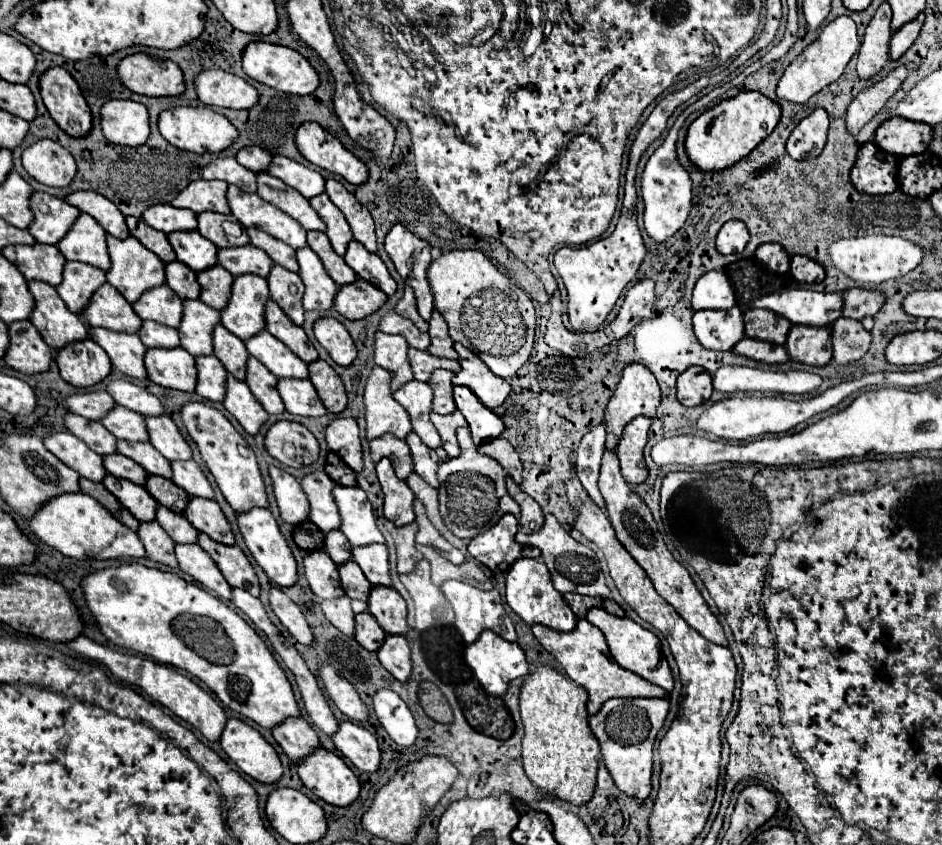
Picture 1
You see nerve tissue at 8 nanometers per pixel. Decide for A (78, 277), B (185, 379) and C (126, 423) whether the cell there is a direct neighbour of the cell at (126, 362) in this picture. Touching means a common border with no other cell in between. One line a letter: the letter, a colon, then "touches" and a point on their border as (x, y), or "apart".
A: apart
B: touches (144, 364)
C: apart

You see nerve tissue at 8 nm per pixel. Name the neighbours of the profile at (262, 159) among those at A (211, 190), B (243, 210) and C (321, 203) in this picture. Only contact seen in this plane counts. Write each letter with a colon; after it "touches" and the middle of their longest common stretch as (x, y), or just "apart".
A: apart
B: apart
C: apart

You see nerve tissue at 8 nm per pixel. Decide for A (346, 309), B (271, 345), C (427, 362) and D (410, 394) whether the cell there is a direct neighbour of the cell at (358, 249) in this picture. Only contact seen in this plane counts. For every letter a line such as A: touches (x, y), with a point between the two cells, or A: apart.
A: touches (374, 285)
B: apart
C: apart
D: apart

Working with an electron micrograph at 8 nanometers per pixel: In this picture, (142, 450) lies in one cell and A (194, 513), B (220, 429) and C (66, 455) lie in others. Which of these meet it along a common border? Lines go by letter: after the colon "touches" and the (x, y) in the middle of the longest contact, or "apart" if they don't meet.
A: apart
B: apart
C: apart

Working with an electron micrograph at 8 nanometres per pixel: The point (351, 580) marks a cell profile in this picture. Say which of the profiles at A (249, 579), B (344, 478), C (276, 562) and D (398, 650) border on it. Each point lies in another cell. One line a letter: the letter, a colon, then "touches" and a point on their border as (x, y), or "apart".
A: apart
B: apart
C: apart
D: apart

